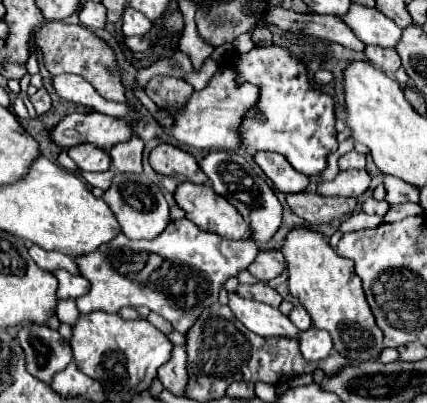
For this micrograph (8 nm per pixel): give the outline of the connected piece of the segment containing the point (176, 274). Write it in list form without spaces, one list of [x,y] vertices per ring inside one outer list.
[[[191,219],[171,221],[167,229],[151,241],[131,241],[119,233],[107,245],[99,245],[87,257],[75,257],[79,273],[89,281],[87,295],[77,299],[81,313],[103,309],[117,313],[121,307],[145,305],[163,315],[175,331],[183,335],[195,323],[203,307],[217,303],[219,289],[229,277],[255,259],[257,245],[251,241],[229,241],[217,233],[199,229]]]

